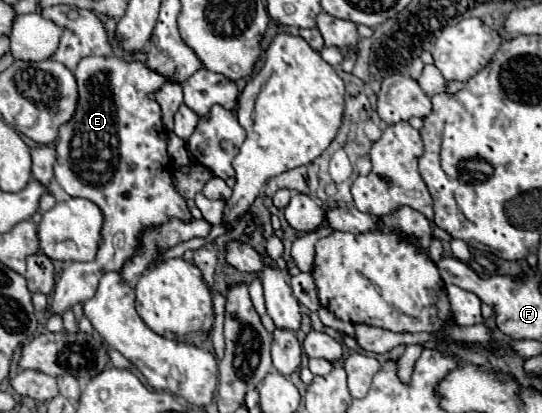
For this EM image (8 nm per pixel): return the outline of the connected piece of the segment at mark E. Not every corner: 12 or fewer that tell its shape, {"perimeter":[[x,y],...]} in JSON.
{"perimeter":[[85,57],[55,181],[103,211],[93,261],[49,305],[91,299],[139,233],[191,217],[145,63]]}

